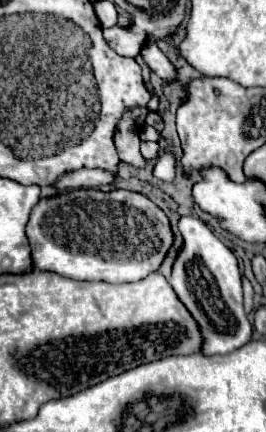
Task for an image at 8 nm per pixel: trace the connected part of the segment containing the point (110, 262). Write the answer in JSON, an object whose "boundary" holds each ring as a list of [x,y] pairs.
{"boundary":[[[81,188],[73,192],[61,192],[53,198],[43,198],[33,208],[27,236],[33,248],[33,264],[37,270],[57,272],[73,280],[105,280],[105,282],[139,282],[153,274],[165,260],[165,254],[175,242],[167,214],[153,204],[147,196],[129,190],[91,190]]]}

